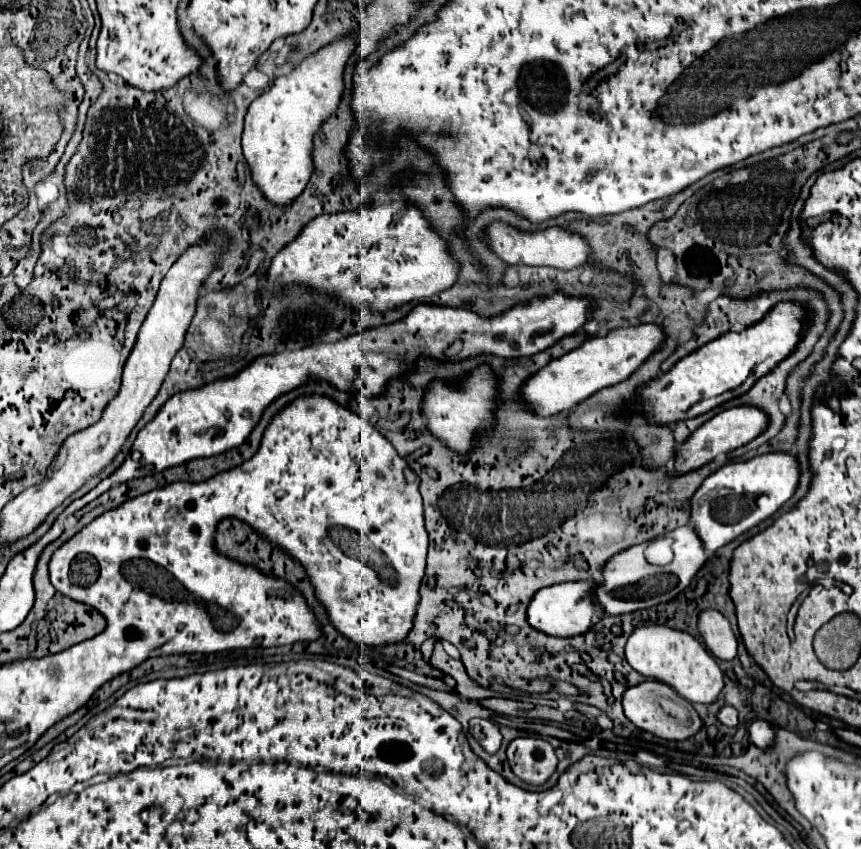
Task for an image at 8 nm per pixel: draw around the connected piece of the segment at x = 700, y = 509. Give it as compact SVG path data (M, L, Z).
M766 453L750 461L728 463L708 475L690 499L690 525L700 537L704 551L714 553L744 531L774 515L792 497L798 485L798 463L792 453Z

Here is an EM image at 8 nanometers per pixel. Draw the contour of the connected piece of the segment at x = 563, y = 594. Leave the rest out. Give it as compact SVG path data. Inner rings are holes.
M574 581L574 583L558 583L544 587L536 591L532 597L528 609L526 609L526 621L532 625L536 631L542 631L546 635L554 637L574 637L580 633L586 633L592 625L592 615L602 613L598 605L592 605L592 581Z

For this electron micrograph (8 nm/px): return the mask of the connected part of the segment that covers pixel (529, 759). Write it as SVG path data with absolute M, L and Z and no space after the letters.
M518 737L508 745L508 763L516 777L530 785L542 785L556 769L552 745L540 737Z

